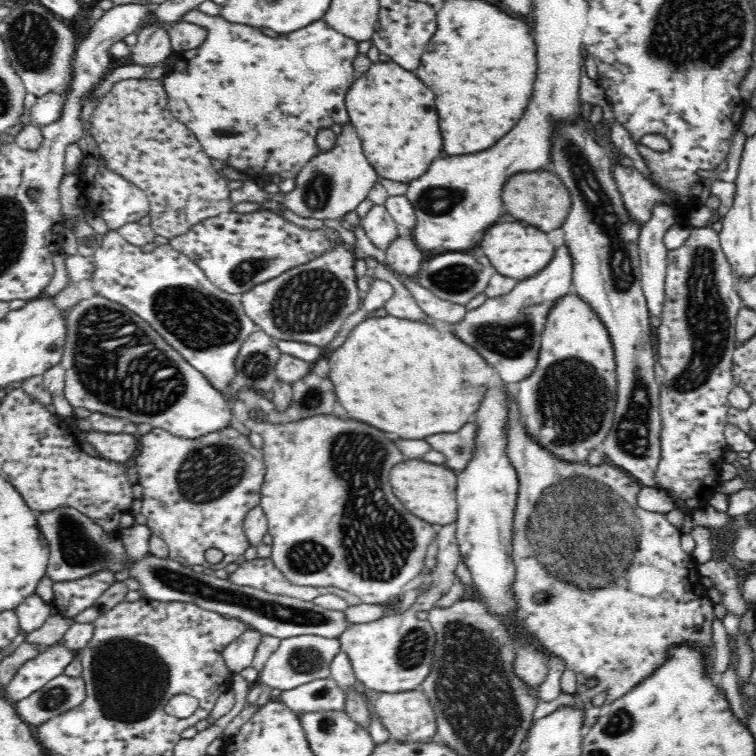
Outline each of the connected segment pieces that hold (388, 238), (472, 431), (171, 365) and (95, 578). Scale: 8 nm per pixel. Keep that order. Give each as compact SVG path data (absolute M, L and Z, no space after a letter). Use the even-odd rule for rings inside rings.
M374 205L368 214L361 219L362 228L364 228L368 238L374 246L385 248L398 236L396 222L389 216L384 205Z
M472 420L460 432L454 434L436 434L428 436L426 442L432 450L442 453L446 457L445 466L459 472L470 464L473 449L476 447L477 424Z
M100 295L82 299L66 319L62 360L66 400L81 413L100 412L196 439L231 428L230 403L140 316ZM140 388L148 394L140 394Z
M110 570L98 571L73 581L55 582L52 606L65 618L78 616L115 582L114 573Z

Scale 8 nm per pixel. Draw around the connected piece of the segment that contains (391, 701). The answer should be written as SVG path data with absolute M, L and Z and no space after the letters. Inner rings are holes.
M418 688L408 692L377 693L373 704L378 718L392 739L406 743L427 743L436 739L436 713L428 698Z

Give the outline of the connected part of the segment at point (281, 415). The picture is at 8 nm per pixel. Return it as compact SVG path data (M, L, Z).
M313 372L292 384L293 394L290 406L278 412L274 403L263 394L257 400L257 409L266 413L269 424L290 424L309 416L330 414L336 404L336 394L330 390L330 381Z

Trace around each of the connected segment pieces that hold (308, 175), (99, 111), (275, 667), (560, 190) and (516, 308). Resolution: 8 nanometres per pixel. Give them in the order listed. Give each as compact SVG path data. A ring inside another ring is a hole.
M346 122L337 134L335 145L308 160L295 176L295 187L282 195L282 203L301 218L343 220L344 216L356 210L358 204L367 198L371 188L378 182L377 172L363 153L361 140L352 123Z
M126 78L114 82L110 92L99 100L91 114L92 125L87 133L98 144L99 155L105 160L107 169L119 174L129 183L134 183L146 193L149 198L149 226L155 234L172 239L182 236L202 220L230 212L237 204L230 200L228 179L213 167L212 159L206 154L196 135L172 115L166 94L162 78Z
M290 636L281 640L276 652L270 654L268 662L259 673L258 680L278 690L292 690L301 684L330 677L332 659L342 651L340 641L324 636Z
M550 171L518 172L508 178L502 186L502 207L509 213L510 219L531 224L545 233L560 228L568 217L572 197L562 179Z
M562 245L555 250L544 270L518 281L508 294L487 298L478 308L468 310L466 316L450 328L458 339L478 351L495 368L503 383L520 382L536 368L540 342L551 308L558 299L573 290L572 271L568 247Z

